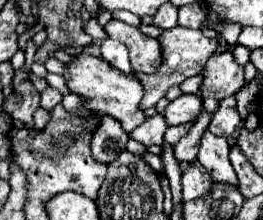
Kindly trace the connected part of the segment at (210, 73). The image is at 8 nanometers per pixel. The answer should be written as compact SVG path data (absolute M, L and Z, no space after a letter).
M230 51L210 57L202 75L204 83L200 93L204 97L204 109L212 113L218 109L222 99L236 95L244 87L244 67L236 63Z

